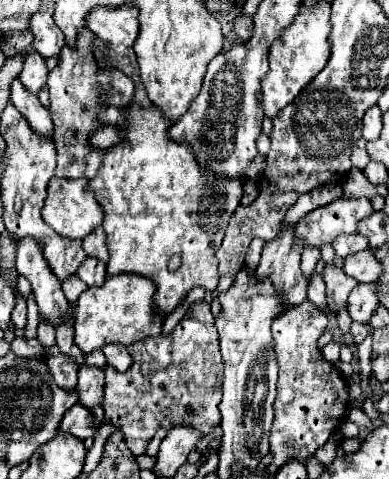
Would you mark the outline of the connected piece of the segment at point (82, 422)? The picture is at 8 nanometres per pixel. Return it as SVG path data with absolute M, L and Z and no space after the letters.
M74 404L62 418L60 428L58 428L58 436L76 436L80 440L84 438L92 438L96 432L96 428L92 426L92 414L88 414L88 410L84 410L84 406Z

